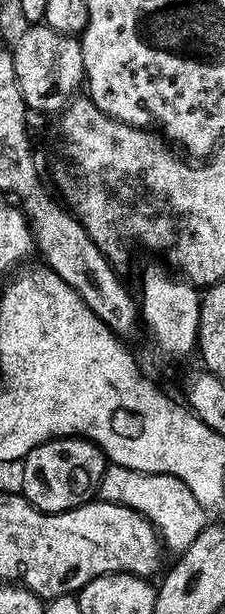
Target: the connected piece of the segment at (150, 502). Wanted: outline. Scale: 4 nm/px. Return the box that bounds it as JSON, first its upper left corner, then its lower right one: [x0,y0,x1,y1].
[100,466,207,553]

